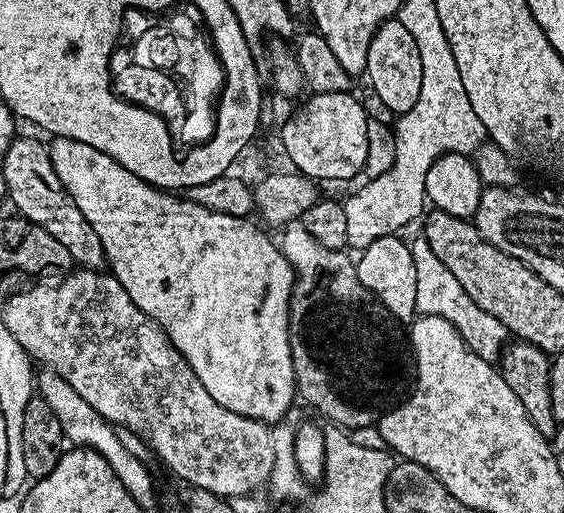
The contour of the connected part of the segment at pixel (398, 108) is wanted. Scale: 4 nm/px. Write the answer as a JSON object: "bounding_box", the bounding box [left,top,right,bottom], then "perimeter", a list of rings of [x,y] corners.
{"bounding_box":[365,18,421,116],"perimeter":[[[402,18],[386,19],[375,30],[375,36],[369,45],[367,54],[365,79],[371,82],[368,83],[370,90],[375,91],[377,97],[381,97],[381,101],[385,101],[385,105],[389,105],[389,109],[395,112],[396,116],[404,115],[409,109],[413,109],[413,105],[417,105],[417,101],[421,97],[421,57],[417,49],[417,41],[413,41],[413,33],[409,33],[409,29],[405,29]]]}

